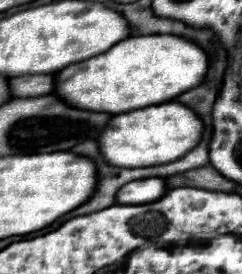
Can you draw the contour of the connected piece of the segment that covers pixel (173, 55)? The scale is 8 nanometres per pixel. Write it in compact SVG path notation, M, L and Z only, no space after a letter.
M175 34L131 36L109 52L93 56L93 60L83 60L81 64L71 64L69 68L63 68L63 72L57 72L55 94L77 108L123 114L143 106L169 102L179 94L197 88L205 82L207 70L207 52L189 38Z

